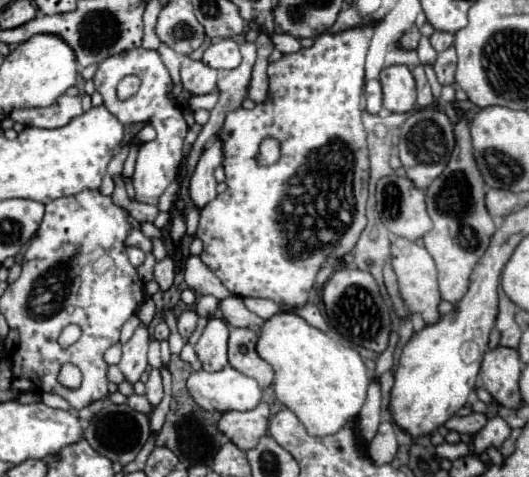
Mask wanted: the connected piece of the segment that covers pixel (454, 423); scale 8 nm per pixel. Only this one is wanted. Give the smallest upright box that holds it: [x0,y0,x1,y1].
[445,413,487,435]

